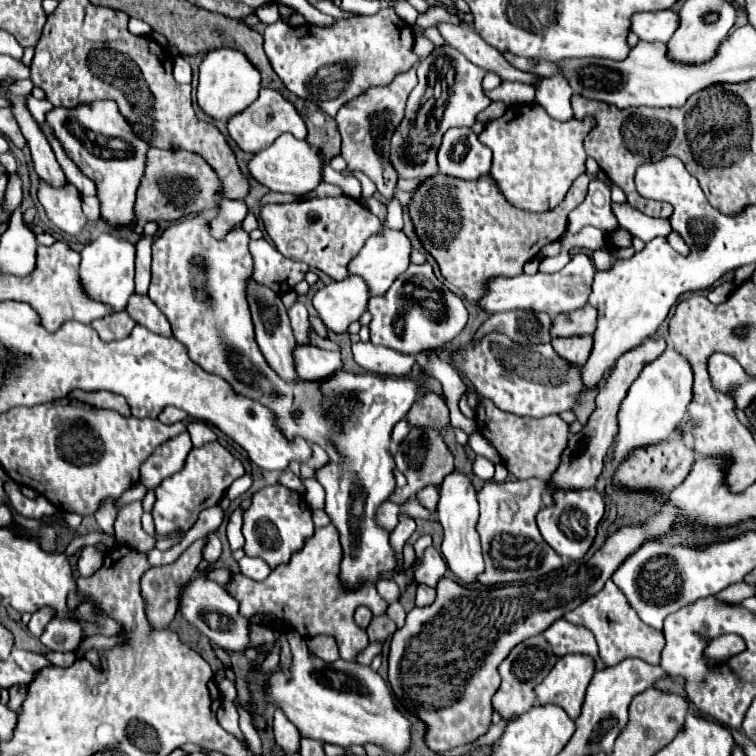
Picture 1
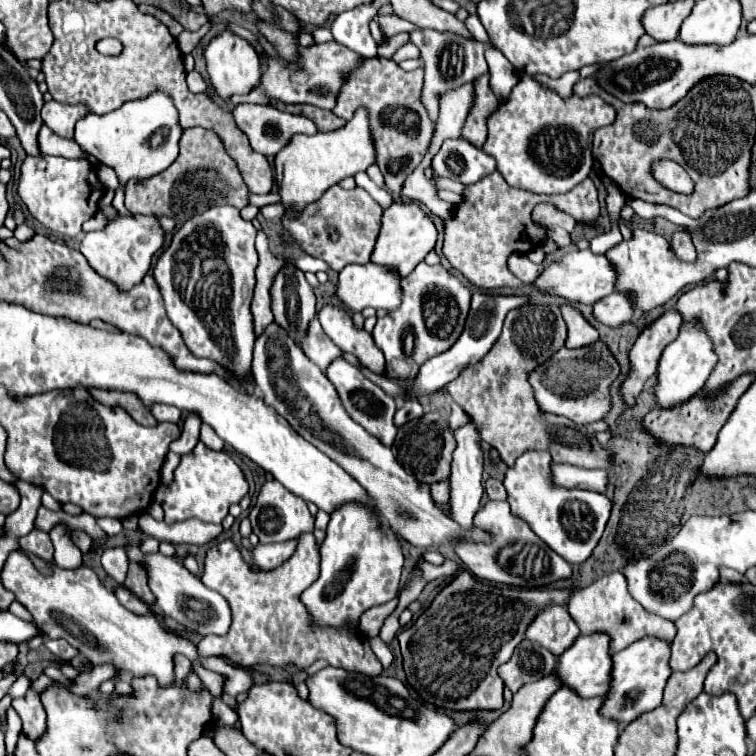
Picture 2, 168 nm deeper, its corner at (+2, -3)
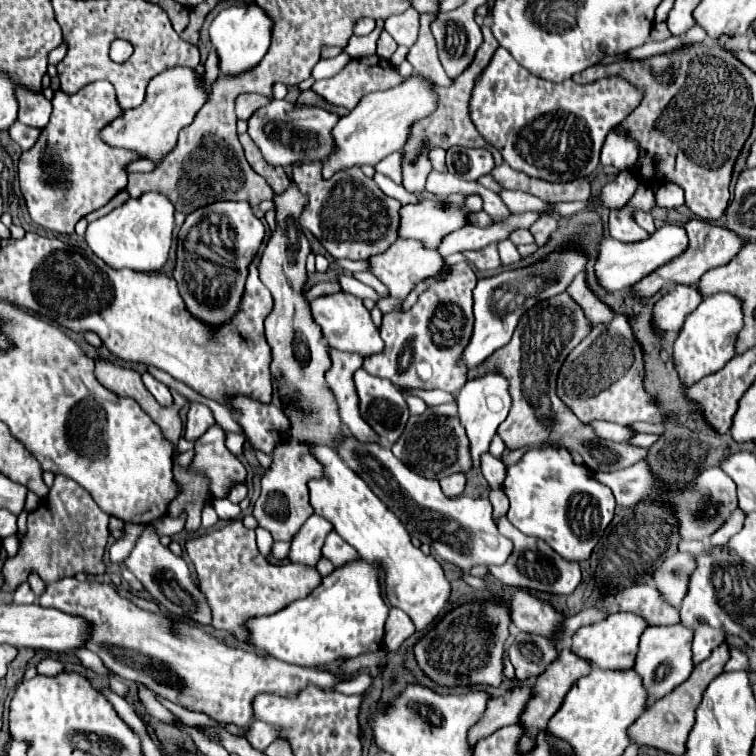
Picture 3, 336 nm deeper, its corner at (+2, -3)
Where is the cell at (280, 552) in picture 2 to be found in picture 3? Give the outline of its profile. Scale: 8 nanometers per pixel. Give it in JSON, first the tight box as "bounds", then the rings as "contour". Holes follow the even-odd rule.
{"bounds":[287,515,331,565],"contour":[[[311,515],[305,525],[299,529],[299,533],[291,541],[291,549],[287,559],[293,563],[305,563],[315,565],[321,557],[321,547],[325,541],[325,535],[331,531],[331,523],[319,515]]]}

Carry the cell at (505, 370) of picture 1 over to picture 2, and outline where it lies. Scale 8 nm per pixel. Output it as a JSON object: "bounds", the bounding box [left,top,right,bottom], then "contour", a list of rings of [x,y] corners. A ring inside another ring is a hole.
{"bounds":[529,341,621,425],"contour":[[[597,341],[579,349],[563,347],[551,357],[551,361],[533,371],[529,379],[535,387],[535,399],[539,399],[539,407],[543,407],[543,411],[565,415],[575,423],[587,425],[605,419],[605,415],[611,411],[609,387],[619,377],[619,373],[621,365],[609,347],[603,341]]]}

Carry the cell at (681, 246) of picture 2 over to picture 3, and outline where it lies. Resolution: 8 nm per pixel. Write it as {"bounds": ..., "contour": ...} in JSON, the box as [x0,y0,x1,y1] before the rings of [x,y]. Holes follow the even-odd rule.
{"bounds":[629,217,743,301],"contour":[[[693,217],[691,221],[685,223],[685,231],[687,231],[687,237],[689,237],[687,251],[683,251],[683,255],[671,259],[671,263],[665,263],[665,267],[657,267],[651,275],[647,275],[639,283],[635,283],[629,289],[629,295],[633,299],[645,301],[645,299],[657,295],[663,287],[675,287],[679,283],[699,283],[703,273],[707,273],[709,269],[715,269],[715,267],[721,267],[721,265],[729,263],[737,255],[741,245],[743,245],[743,239],[737,237],[735,233],[727,231],[721,225],[715,225],[715,223],[697,219],[697,217]]]}

